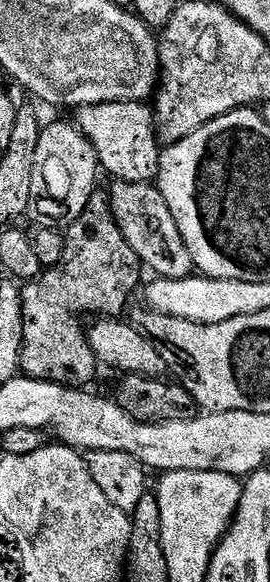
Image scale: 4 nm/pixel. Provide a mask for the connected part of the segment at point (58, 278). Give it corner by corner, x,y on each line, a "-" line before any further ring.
96,194
90,197
88,206
70,221
74,222
70,224
69,230
64,231
65,247
60,262
21,286
23,348
20,373
24,377
37,378
40,382
56,382
70,388
88,387
88,382
99,371
99,363
89,343
86,323
81,323
80,314
121,318
130,305
129,293
137,285
142,285
143,267
139,256
135,256
131,244
127,244
119,224
113,218
113,211
109,209
106,195

